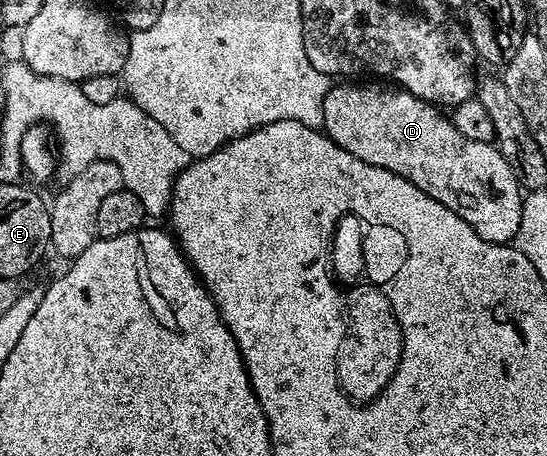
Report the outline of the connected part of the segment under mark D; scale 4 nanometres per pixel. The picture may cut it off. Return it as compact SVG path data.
M329 85L322 104L323 133L350 156L402 176L438 204L446 204L482 240L511 243L526 222L522 216L524 194L502 152L492 142L466 140L441 107L395 85L380 85L384 86Z

